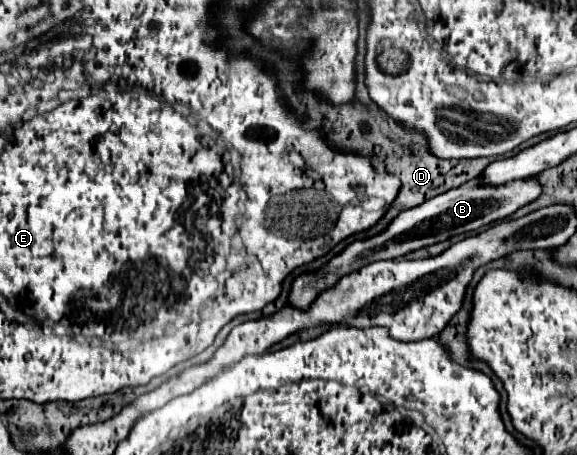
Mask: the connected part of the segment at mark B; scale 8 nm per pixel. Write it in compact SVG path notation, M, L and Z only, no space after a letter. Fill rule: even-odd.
M477 179L467 181L457 189L441 193L439 197L433 197L431 201L425 201L423 205L417 205L415 209L407 209L407 211L399 213L381 233L367 237L367 239L351 241L339 255L335 255L331 261L327 261L319 269L307 271L307 273L301 273L299 277L295 277L291 283L291 291L289 291L285 305L297 307L297 309L309 309L315 303L315 299L319 297L319 293L323 293L331 285L337 285L337 281L341 277L345 277L349 273L357 273L361 267L365 267L369 263L375 263L381 259L397 259L397 257L407 255L409 251L441 243L453 235L475 231L475 229L485 227L493 221L501 221L501 219L513 215L519 207L537 199L539 193L541 193L539 183L529 181L529 179L527 181L523 181L523 179L511 181L511 183L505 183L499 187L481 187Z

